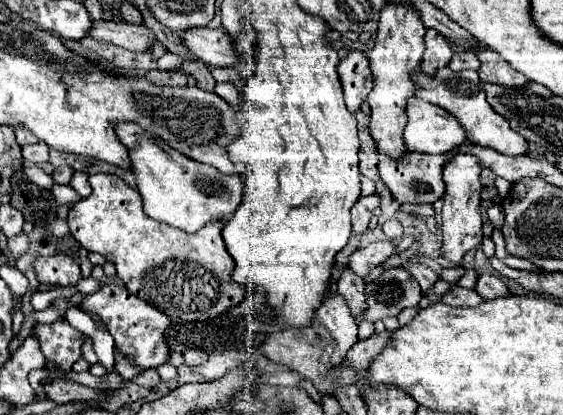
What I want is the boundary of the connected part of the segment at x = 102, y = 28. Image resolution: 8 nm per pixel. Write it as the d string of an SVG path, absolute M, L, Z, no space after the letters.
M93 20L93 26L87 32L87 36L95 38L97 42L117 44L135 52L149 50L149 46L155 40L155 34L149 32L145 24L133 26L127 22L113 22L113 20Z

